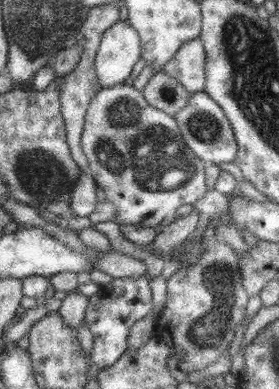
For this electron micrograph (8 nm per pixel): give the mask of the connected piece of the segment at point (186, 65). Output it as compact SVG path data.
M199 38L192 39L180 47L172 60L162 68L168 76L174 77L188 92L204 90L206 70L206 53Z

